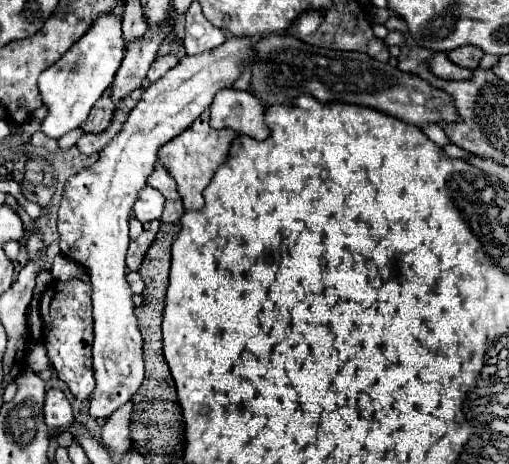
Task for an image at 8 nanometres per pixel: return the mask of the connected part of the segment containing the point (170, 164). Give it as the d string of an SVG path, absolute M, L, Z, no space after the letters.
M205 110L185 132L169 140L161 150L159 150L159 162L169 170L169 174L177 182L179 196L183 200L183 206L187 210L201 210L203 208L203 190L211 182L213 174L217 168L227 162L231 144L235 142L237 132L233 130L215 130L209 126L209 110Z

